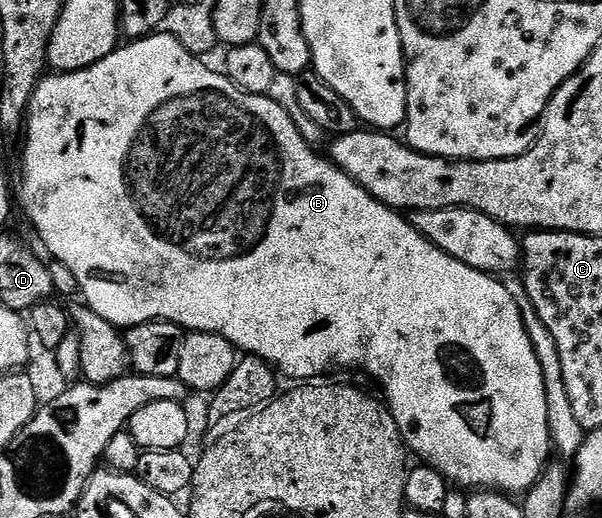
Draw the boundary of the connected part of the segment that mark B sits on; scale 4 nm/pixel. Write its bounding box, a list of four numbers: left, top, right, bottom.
[22,32,552,495]

